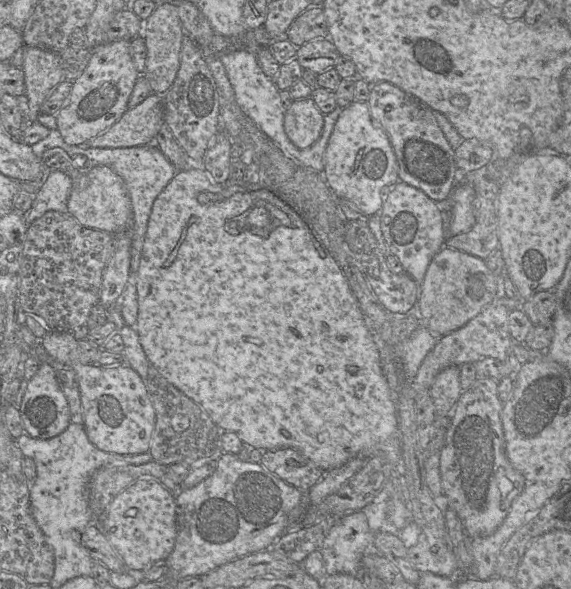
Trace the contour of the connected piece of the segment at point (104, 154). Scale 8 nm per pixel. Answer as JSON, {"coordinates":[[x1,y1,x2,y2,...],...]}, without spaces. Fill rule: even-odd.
{"coordinates":[[55,129,50,132,50,134,43,140,31,145,33,152,37,156,41,156,43,153,53,147,61,147,64,149,71,157,83,155,88,159,88,168,92,168,96,165,105,165,110,167,114,172,116,172,124,181,127,190,130,195,132,203,133,218,131,223,131,265,129,271,129,281,123,292,123,295,119,302,119,307,124,318,125,323,128,326,135,327,138,318,138,294,137,294,137,272,140,266,140,261,142,257,143,244,145,240,145,235,147,231,147,225,150,218,151,210,155,199,162,192,162,190,167,186,167,184,173,179,178,171,174,165,169,161,169,159,160,151,160,149,154,144,147,144,135,147,118,147,118,148,106,148,106,147,88,147,86,149,80,147,79,145,69,145,67,144,60,132]]}

